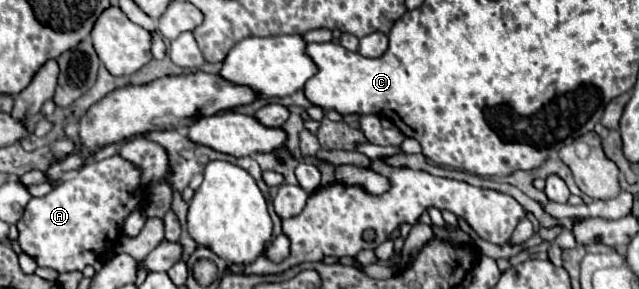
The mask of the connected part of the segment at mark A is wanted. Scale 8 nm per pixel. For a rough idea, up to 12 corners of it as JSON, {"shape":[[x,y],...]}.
{"shape":[[119,155],[33,197],[17,223],[39,267],[83,271],[145,205]]}

